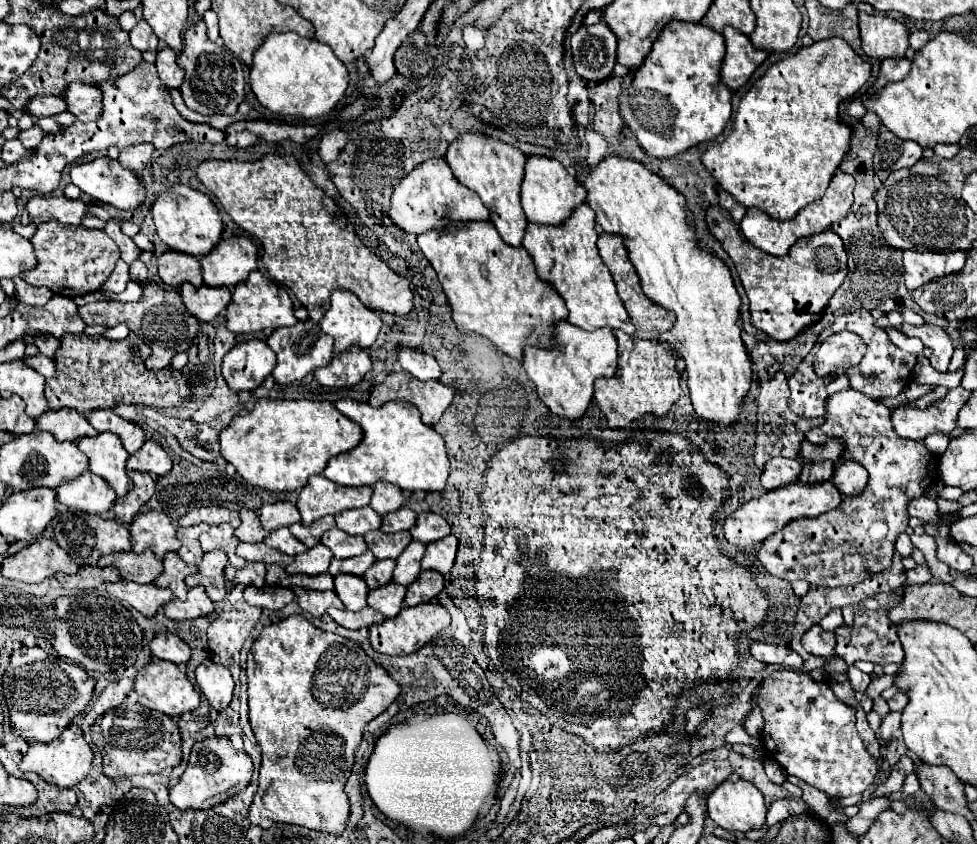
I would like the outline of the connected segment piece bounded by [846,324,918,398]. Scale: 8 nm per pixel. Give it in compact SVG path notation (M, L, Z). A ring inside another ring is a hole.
M860 324L860 328L852 328L852 332L856 332L866 342L868 352L866 352L866 358L862 364L856 364L846 370L848 378L850 378L850 386L858 392L864 392L866 396L872 396L872 398L898 396L910 384L910 374L918 362L918 356L908 354L908 352L900 350L898 346L894 346L890 342L888 334L882 328L876 328L874 324L872 324L872 332L864 332L864 324Z

